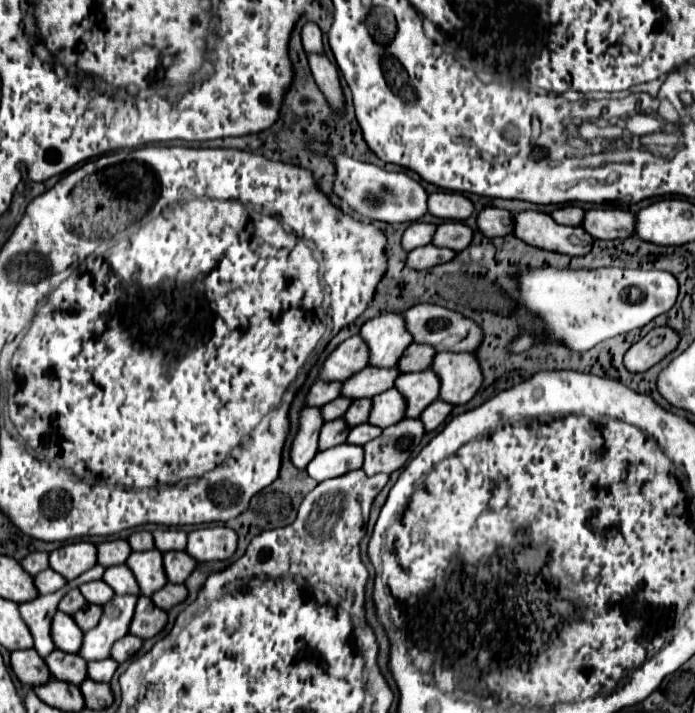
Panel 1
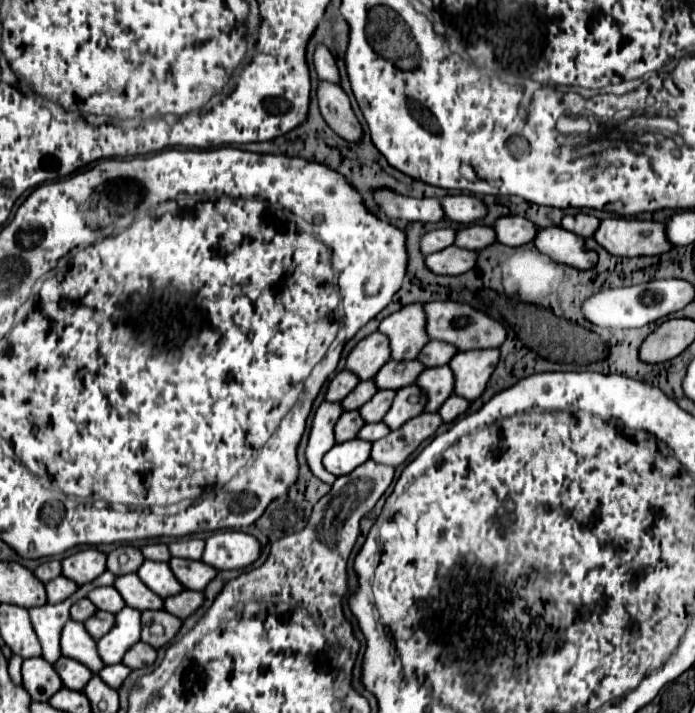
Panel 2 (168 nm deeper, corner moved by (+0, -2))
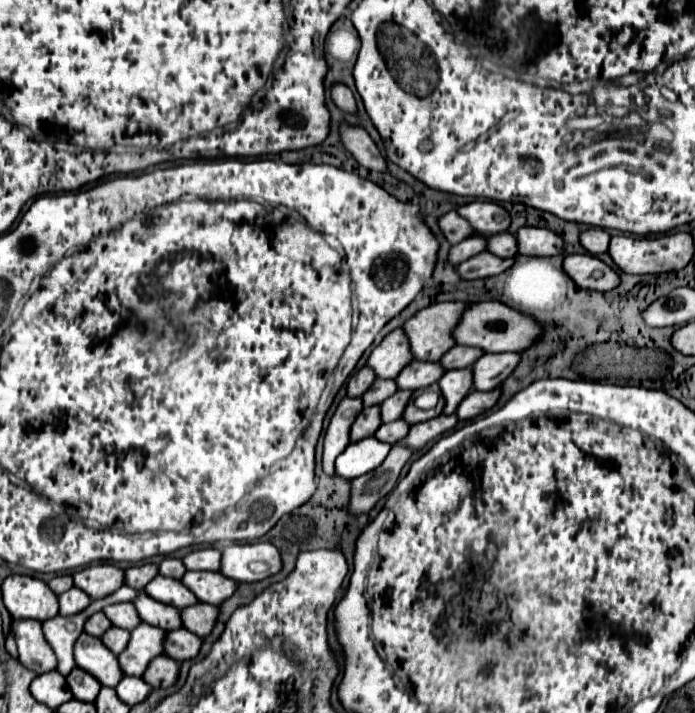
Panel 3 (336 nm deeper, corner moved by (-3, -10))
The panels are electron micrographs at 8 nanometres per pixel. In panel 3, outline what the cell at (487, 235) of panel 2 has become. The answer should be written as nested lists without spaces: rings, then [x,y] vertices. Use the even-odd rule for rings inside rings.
[[[502,232],[502,234],[494,234],[490,236],[488,242],[488,252],[500,256],[500,258],[514,258],[518,254],[518,242],[516,236],[510,232]]]

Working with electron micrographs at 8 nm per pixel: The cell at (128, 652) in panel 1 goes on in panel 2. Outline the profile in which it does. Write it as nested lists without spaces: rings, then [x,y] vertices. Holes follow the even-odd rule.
[[[137,642],[137,644],[133,644],[133,648],[129,648],[129,654],[125,654],[123,664],[129,666],[131,670],[135,670],[135,668],[145,668],[145,666],[153,664],[155,658],[157,658],[157,652],[153,646],[149,646],[145,642]]]

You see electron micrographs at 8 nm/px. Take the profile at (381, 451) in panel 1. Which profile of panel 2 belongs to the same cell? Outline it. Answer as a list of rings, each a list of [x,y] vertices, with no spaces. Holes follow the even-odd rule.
[[[423,412],[417,418],[405,422],[401,428],[391,430],[385,438],[373,442],[371,460],[375,460],[377,464],[397,468],[419,448],[419,444],[425,438],[433,436],[439,426],[441,426],[441,416],[437,412],[433,414]]]

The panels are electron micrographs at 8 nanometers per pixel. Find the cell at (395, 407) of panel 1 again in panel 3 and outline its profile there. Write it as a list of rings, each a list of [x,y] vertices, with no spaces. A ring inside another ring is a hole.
[[[440,394],[440,400],[438,400],[436,408],[432,408],[432,410],[420,410],[420,408],[414,406],[414,400],[410,400],[410,404],[406,406],[402,418],[404,418],[408,424],[418,424],[418,422],[424,422],[424,420],[430,420],[430,418],[440,416],[440,414],[442,414],[442,408],[444,408],[444,398],[442,398],[442,394]]]

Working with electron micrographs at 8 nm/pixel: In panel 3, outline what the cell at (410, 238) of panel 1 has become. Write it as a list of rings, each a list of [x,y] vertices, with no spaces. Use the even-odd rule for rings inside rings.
[[[472,236],[472,238],[466,238],[464,242],[456,244],[450,248],[450,262],[458,266],[458,262],[466,262],[468,258],[480,254],[486,250],[486,244],[488,244],[488,238],[486,236]]]

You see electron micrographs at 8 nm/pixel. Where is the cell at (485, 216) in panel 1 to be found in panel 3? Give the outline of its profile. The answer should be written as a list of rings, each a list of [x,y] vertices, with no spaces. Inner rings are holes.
[[[524,226],[516,234],[518,238],[518,252],[526,256],[556,256],[564,248],[562,236],[546,228]]]

